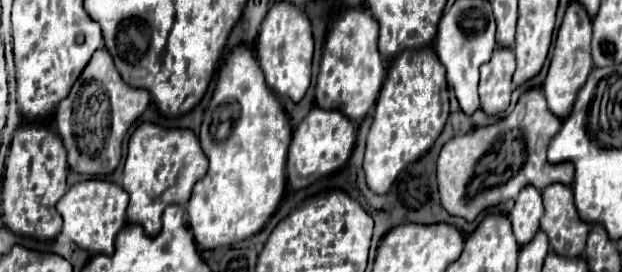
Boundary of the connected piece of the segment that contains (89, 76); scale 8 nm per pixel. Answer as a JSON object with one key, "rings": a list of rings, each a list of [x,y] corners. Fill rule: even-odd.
{"rings":[[[106,49],[94,53],[70,95],[60,101],[56,129],[68,151],[68,165],[82,175],[110,175],[122,159],[122,141],[132,123],[146,111],[150,93],[124,85]]]}

